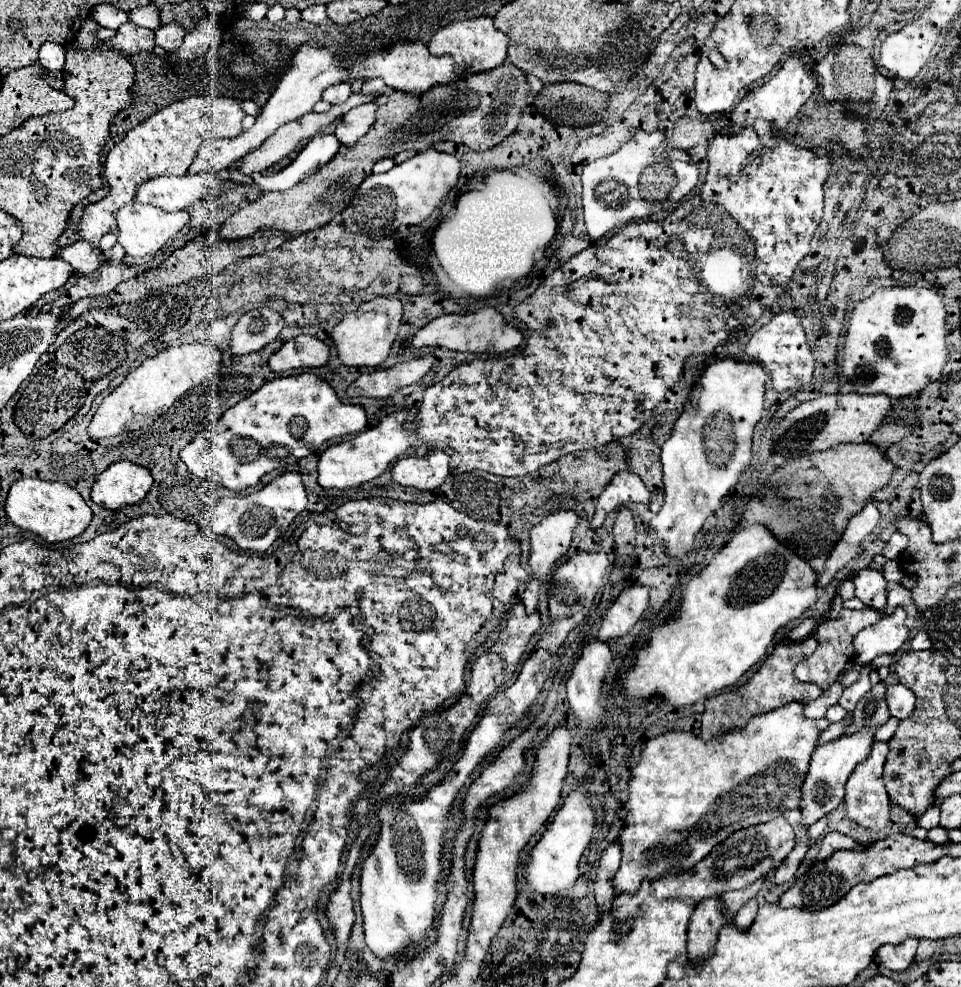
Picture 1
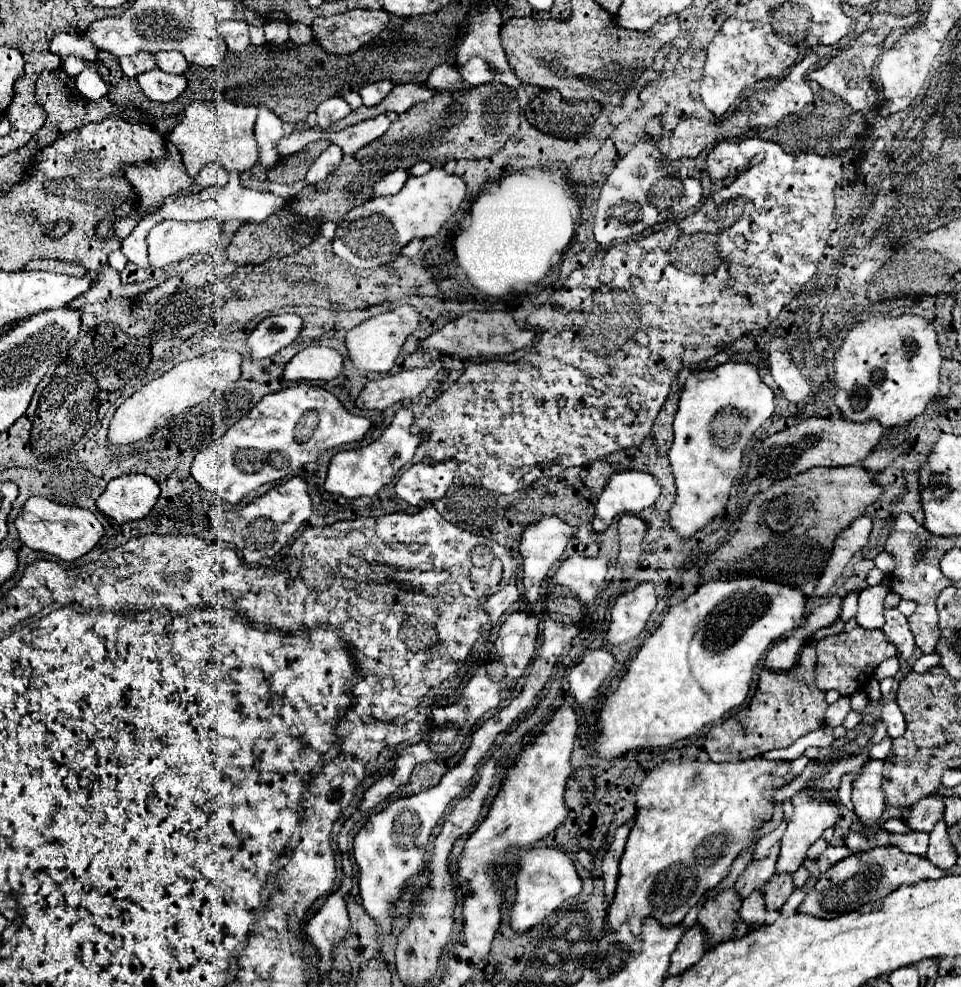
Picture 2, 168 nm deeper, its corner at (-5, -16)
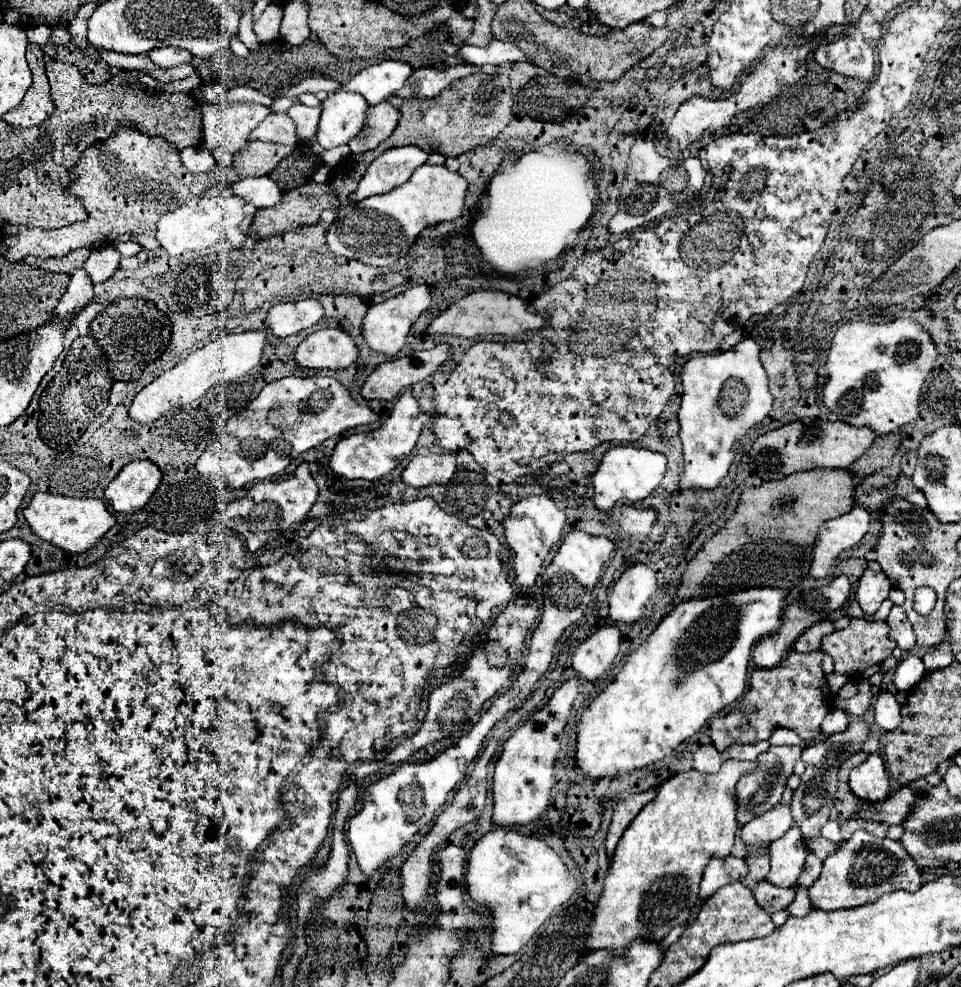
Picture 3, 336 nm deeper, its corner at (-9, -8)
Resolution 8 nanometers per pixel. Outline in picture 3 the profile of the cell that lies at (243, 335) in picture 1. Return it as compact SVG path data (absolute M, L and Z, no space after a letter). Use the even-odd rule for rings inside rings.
M301 300L291 304L277 304L269 310L265 324L273 336L285 338L317 324L323 316L323 308L317 300Z

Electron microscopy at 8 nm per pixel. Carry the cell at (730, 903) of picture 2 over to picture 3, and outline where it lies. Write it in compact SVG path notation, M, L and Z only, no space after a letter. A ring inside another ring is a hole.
M727 856L725 860L709 860L703 880L701 880L701 888L721 888L725 884L733 884L739 882L741 878L747 876L747 864L741 858L735 856Z

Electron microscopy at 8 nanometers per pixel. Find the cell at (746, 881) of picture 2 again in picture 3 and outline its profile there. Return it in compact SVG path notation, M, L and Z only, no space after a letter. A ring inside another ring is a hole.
M777 804L773 812L767 812L765 816L759 816L757 820L747 822L741 828L741 840L747 850L761 850L769 852L769 846L773 840L781 838L789 828L793 826L789 806Z

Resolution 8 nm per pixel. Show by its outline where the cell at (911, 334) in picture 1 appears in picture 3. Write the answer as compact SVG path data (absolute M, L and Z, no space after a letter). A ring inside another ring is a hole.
M913 318L887 324L843 324L829 348L823 402L847 424L869 426L877 434L889 434L919 416L921 388L933 372L937 356L931 334Z

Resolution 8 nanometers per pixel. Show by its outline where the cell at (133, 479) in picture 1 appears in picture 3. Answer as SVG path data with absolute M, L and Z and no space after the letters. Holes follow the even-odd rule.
M151 460L127 464L105 488L105 502L113 510L129 514L141 510L161 484L161 470Z

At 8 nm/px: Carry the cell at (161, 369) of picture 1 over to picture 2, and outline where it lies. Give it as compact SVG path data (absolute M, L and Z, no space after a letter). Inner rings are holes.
M215 350L193 360L181 362L157 380L149 382L141 390L137 390L131 398L127 398L115 412L109 438L113 444L133 444L155 434L159 428L165 428L177 414L185 412L187 408L201 404L213 392L223 390L225 386L237 382L241 378L241 360L243 356L237 350Z

